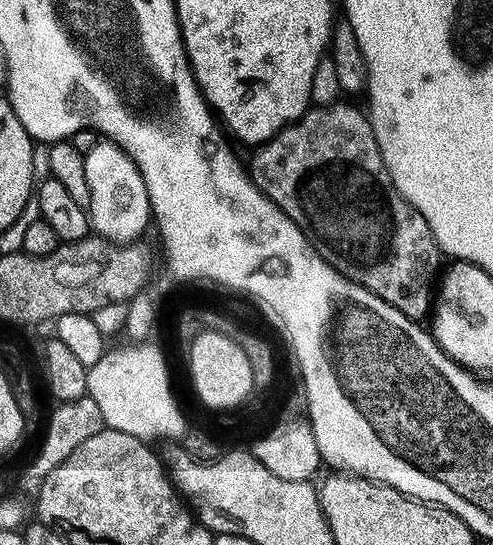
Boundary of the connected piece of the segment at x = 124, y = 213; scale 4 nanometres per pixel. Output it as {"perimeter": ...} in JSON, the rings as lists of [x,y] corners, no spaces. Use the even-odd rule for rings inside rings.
{"perimeter":[[[98,141],[90,152],[85,153],[87,169],[87,186],[91,189],[91,205],[88,207],[90,228],[100,238],[110,239],[112,243],[131,243],[140,240],[145,226],[151,223],[151,208],[147,197],[147,185],[143,185],[143,177],[131,161],[131,157],[117,143]]]}

